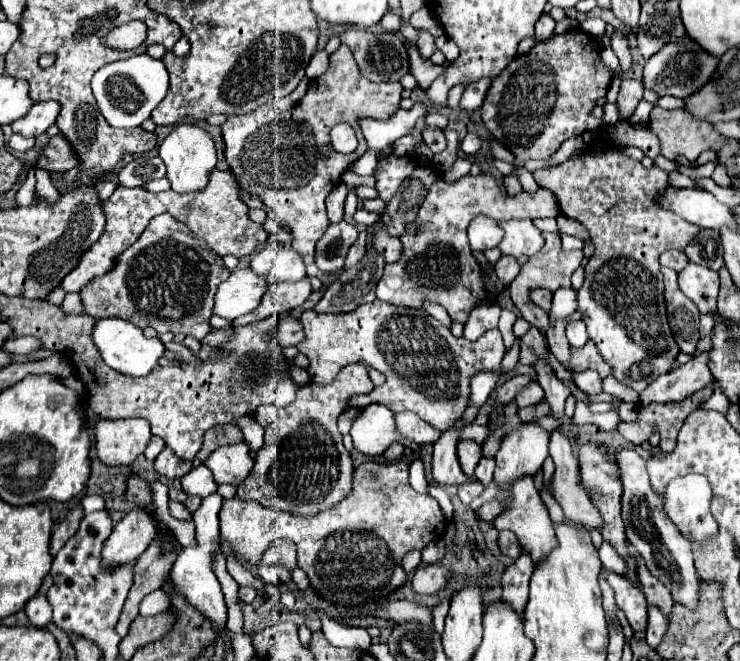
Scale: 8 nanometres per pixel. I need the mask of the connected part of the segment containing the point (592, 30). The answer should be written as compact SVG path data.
M584 19L584 21L580 23L580 27L582 27L586 33L590 33L592 37L598 37L598 35L602 35L602 33L606 31L606 23L604 23L602 19Z

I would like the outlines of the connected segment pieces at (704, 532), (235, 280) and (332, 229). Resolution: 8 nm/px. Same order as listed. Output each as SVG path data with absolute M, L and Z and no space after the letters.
M678 477L670 481L662 499L666 513L672 517L688 541L704 541L716 537L718 525L710 513L712 489L706 477Z
M250 269L232 271L232 275L218 287L214 299L214 315L234 321L236 317L254 311L260 305L266 287L266 279L254 275Z
M346 221L334 223L326 229L322 239L316 243L316 263L322 273L332 273L344 267L346 253L356 241L358 231Z

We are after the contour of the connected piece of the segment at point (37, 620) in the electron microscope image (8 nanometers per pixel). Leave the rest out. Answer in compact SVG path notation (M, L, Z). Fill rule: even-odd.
M42 595L32 597L32 599L26 603L26 609L24 609L24 611L26 611L30 623L32 623L34 627L40 627L40 629L44 629L44 627L50 623L50 619L52 619L52 607L50 607L50 603L46 601L46 597L42 597Z

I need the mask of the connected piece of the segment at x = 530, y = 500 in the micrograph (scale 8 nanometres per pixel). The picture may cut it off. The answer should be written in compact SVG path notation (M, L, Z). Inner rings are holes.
M524 477L520 479L518 483L512 485L512 493L514 493L514 501L512 501L512 509L502 513L496 521L494 521L494 529L496 531L502 531L502 529L508 529L512 533L516 533L522 549L530 555L532 563L540 563L548 553L550 549L556 547L556 533L554 533L554 523L548 515L548 509L546 505L542 503L538 491L534 489L534 481L532 477Z

